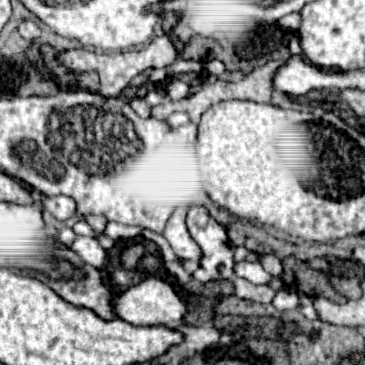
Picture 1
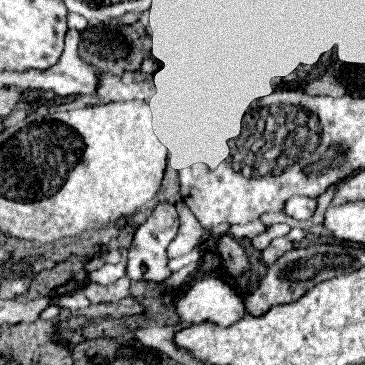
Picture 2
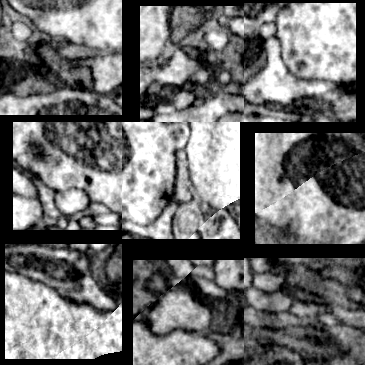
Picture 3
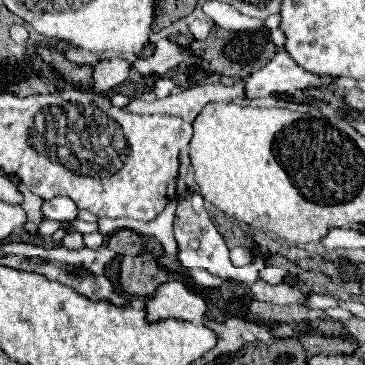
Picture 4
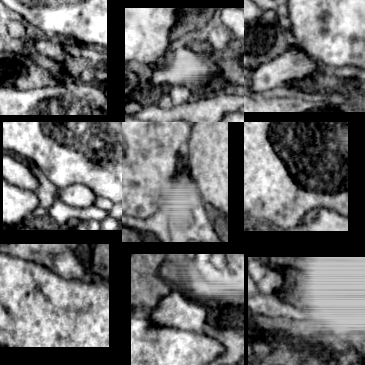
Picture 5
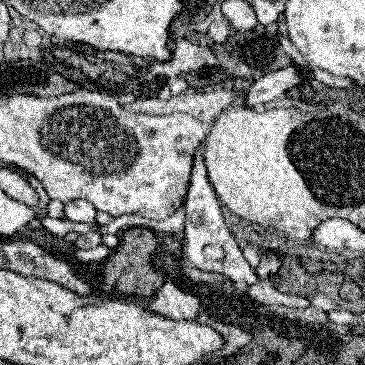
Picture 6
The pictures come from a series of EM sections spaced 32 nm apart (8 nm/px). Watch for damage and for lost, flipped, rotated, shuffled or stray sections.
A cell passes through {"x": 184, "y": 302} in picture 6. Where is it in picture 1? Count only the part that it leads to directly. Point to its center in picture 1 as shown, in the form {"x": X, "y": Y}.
{"x": 152, "y": 302}

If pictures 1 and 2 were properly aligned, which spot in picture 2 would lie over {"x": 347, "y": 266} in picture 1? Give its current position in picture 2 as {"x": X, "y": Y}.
{"x": 17, "y": 266}

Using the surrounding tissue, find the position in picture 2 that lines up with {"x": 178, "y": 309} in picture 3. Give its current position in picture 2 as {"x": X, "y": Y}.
{"x": 206, "y": 299}

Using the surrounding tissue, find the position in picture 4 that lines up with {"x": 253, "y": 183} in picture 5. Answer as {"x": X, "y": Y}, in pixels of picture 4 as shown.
{"x": 258, "y": 196}

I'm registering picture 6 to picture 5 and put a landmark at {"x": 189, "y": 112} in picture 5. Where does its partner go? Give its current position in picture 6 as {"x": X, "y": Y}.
{"x": 186, "y": 104}

